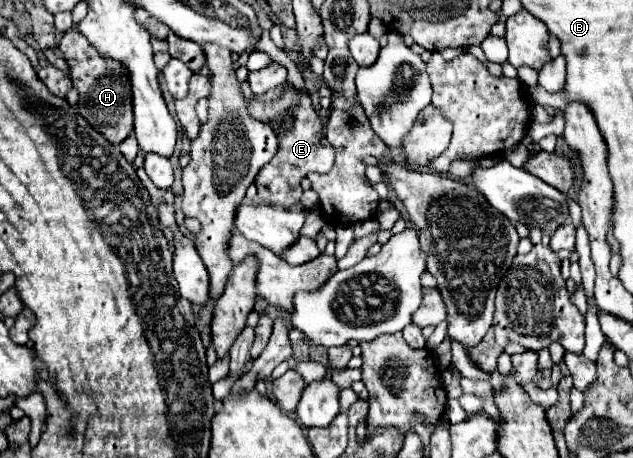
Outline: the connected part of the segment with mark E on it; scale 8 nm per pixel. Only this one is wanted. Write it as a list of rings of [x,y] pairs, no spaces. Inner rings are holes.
[[[293,90],[293,92],[287,92],[283,94],[281,100],[277,102],[269,102],[269,104],[263,104],[259,100],[253,100],[249,102],[249,114],[253,114],[257,120],[269,120],[269,118],[279,118],[281,122],[281,116],[285,112],[285,108],[289,104],[297,104],[295,106],[295,126],[289,130],[289,132],[283,132],[283,128],[279,126],[279,138],[281,138],[281,146],[275,154],[275,158],[257,174],[257,190],[259,190],[259,198],[267,204],[275,204],[275,206],[285,206],[285,208],[291,208],[291,206],[297,206],[299,200],[301,200],[301,178],[307,176],[309,172],[317,170],[317,172],[329,172],[329,168],[333,166],[333,148],[331,144],[323,144],[325,136],[323,136],[323,124],[321,124],[321,118],[317,116],[315,108],[311,106],[311,98],[299,90]]]

